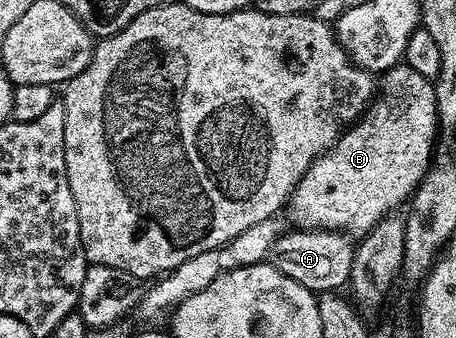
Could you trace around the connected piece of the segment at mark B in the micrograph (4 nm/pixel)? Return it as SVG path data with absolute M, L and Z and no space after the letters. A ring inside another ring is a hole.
M399 63L392 66L391 69L386 70L381 74L380 84L376 89L376 96L370 103L369 109L346 130L345 133L339 137L335 145L327 149L322 156L317 157L316 160L308 167L308 171L300 179L298 186L294 188L294 192L290 195L288 202L288 210L290 209L291 226L297 227L299 230L309 229L330 229L339 230L347 235L364 235L372 227L376 227L376 223L380 223L380 219L391 216L395 211L407 204L410 198L414 196L416 187L424 179L426 172L430 169L430 163L434 159L434 151L436 148L436 140L434 136L439 136L440 130L438 127L438 111L436 109L436 95L434 94L435 82L424 79L424 75L420 75L417 71L412 71L412 67L408 67L404 63Z

